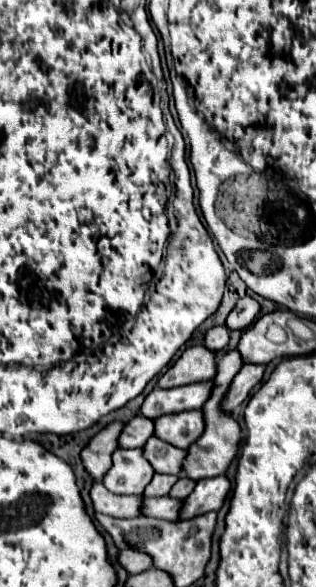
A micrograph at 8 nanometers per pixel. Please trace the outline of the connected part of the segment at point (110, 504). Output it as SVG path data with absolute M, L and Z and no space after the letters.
M102 483L92 485L90 499L92 499L96 513L104 513L110 517L122 517L122 519L138 517L138 503L142 503L142 497L110 493Z

